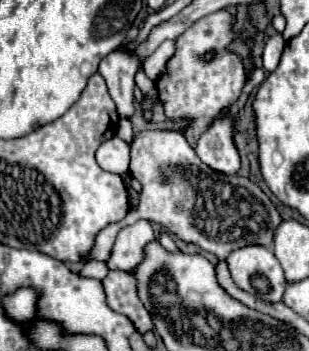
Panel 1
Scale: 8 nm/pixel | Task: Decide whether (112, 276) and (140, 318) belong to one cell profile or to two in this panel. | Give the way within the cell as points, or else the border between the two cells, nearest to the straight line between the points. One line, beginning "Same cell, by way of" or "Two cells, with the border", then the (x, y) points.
Same cell, by way of (131, 291)

